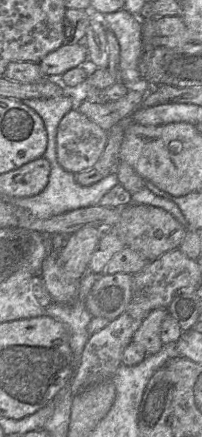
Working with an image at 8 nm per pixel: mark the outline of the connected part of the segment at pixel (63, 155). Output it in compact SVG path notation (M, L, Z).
M72 109L57 129L57 160L73 174L93 168L100 159L108 140L108 132L86 116Z

